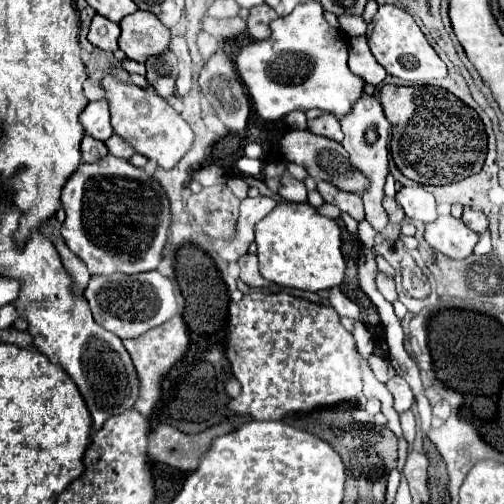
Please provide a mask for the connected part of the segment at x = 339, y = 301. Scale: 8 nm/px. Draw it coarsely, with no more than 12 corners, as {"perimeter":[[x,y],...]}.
{"perimeter":[[339,287],[329,291],[329,303],[339,315],[359,319],[359,307]]}

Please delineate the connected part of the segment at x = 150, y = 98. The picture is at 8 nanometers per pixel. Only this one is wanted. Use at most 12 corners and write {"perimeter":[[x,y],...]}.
{"perimeter":[[101,81],[115,135],[163,169],[193,145],[185,119],[151,89]]}

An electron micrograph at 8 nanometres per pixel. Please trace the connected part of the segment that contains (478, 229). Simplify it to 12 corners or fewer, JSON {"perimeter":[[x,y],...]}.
{"perimeter":[[471,207],[463,211],[463,223],[475,233],[487,231],[487,217]]}

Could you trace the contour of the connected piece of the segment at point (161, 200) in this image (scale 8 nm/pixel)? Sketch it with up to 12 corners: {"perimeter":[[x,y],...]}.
{"perimeter":[[125,159],[81,163],[61,235],[91,275],[161,263],[163,187]]}

